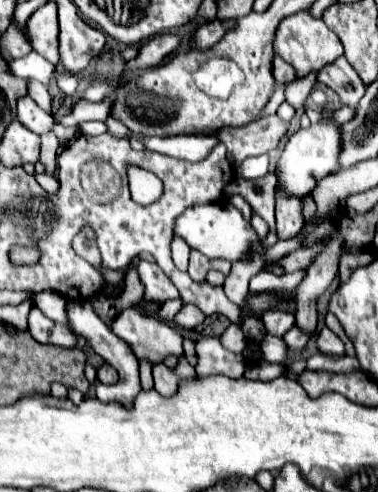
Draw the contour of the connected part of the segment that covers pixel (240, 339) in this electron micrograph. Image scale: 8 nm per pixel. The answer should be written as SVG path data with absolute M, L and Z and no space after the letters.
M230 325L230 327L222 333L220 341L222 341L222 345L224 345L228 351L232 351L232 353L242 353L242 349L246 347L246 339L244 339L244 333L242 333L240 325Z

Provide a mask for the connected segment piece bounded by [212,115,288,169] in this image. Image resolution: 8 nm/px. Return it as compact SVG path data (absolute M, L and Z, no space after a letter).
M274 115L274 117L252 121L250 125L244 127L218 129L218 133L212 135L226 145L228 149L226 159L230 159L234 169L238 169L246 157L272 151L278 145L278 141L286 135L286 131L288 131L288 123L280 121Z

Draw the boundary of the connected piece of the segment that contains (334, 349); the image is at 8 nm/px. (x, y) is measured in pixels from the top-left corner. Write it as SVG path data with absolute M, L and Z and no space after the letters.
M326 327L318 333L316 343L318 343L318 349L322 353L328 353L328 355L344 355L346 353L344 343L330 329L326 329Z

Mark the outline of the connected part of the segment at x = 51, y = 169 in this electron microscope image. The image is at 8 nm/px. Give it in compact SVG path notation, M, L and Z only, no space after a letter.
M54 133L42 135L42 149L40 149L40 163L46 167L46 175L56 173L56 151L58 151L58 139Z

